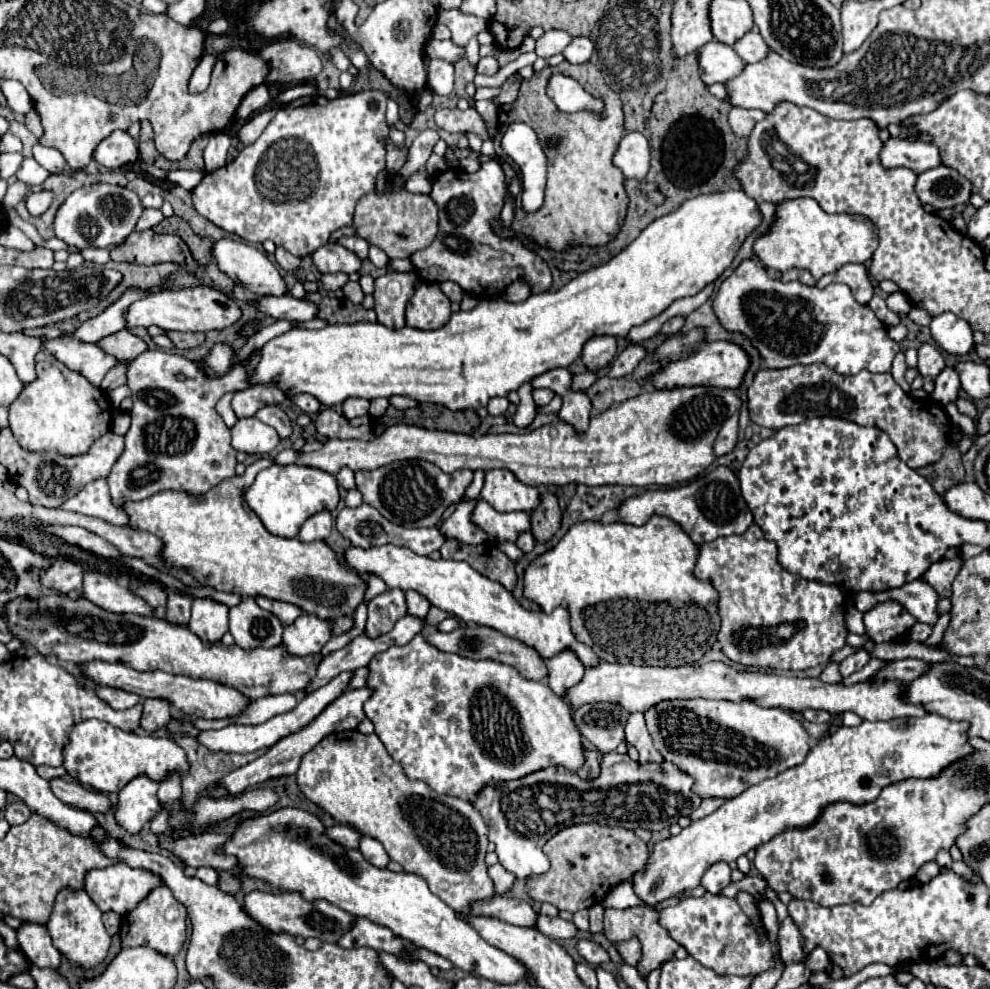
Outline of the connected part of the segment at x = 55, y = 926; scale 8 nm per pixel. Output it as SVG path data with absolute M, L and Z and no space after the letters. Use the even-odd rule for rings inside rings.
M72 889L60 891L46 927L52 935L54 947L62 951L72 965L78 965L82 969L92 969L100 965L108 955L112 939L104 929L102 911L94 905L94 901L88 897L86 891L72 891Z

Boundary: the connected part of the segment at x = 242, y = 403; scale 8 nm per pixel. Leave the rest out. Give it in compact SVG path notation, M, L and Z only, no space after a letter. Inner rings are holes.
M252 387L244 391L236 391L232 399L232 409L238 419L242 417L252 417L260 407L264 405L278 405L284 401L284 393L278 387Z

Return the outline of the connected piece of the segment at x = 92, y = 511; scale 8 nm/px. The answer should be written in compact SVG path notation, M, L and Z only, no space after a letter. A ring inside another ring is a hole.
M94 479L86 487L82 487L72 499L64 501L60 509L82 513L82 515L92 515L98 519L104 519L106 523L112 525L126 525L128 515L114 507L112 499L108 499L108 483L106 479Z

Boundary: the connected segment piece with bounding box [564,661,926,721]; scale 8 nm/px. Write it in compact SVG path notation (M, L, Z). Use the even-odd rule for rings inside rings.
M600 661L596 667L586 667L586 673L576 687L570 687L564 693L564 701L578 709L584 703L618 703L626 711L646 711L652 705L666 701L666 699L728 699L728 701L742 701L752 699L762 707L782 707L790 711L804 711L804 709L824 709L830 715L842 715L844 711L854 711L862 719L868 721L890 721L896 717L922 717L926 711L918 705L910 705L902 701L904 683L886 681L874 683L864 681L856 685L828 685L820 679L798 679L798 677L784 677L772 673L740 673L724 663L702 663L702 665L686 665L686 667L636 667L636 665L622 665L622 663L604 663Z

